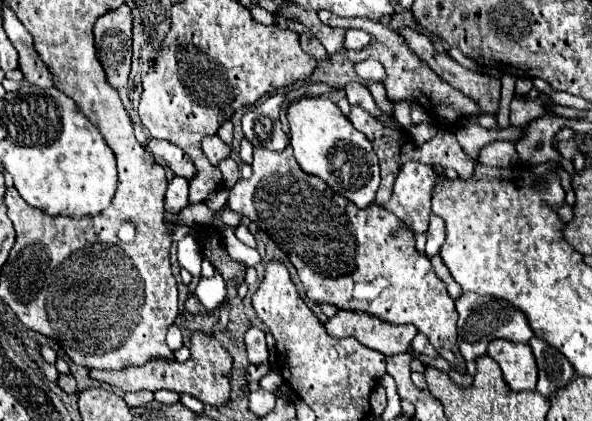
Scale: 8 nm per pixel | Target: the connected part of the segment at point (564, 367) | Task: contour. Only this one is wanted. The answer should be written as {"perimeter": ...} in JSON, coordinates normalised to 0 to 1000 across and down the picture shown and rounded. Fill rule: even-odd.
{"perimeter":[[[899,803],[892,817],[909,865],[909,922],[905,926],[919,936],[922,945],[929,945],[936,931],[943,931],[946,922],[953,922],[953,912],[966,903],[970,874],[953,846],[946,846],[946,836],[939,836],[939,827],[932,827],[929,817],[919,817],[919,808]]]}

